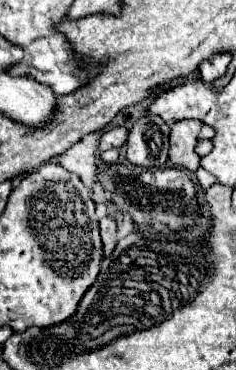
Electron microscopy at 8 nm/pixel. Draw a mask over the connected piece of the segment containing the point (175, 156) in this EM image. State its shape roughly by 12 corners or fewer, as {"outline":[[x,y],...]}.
{"outline":[[181,119],[171,125],[169,161],[197,171],[195,145],[201,121]]}

